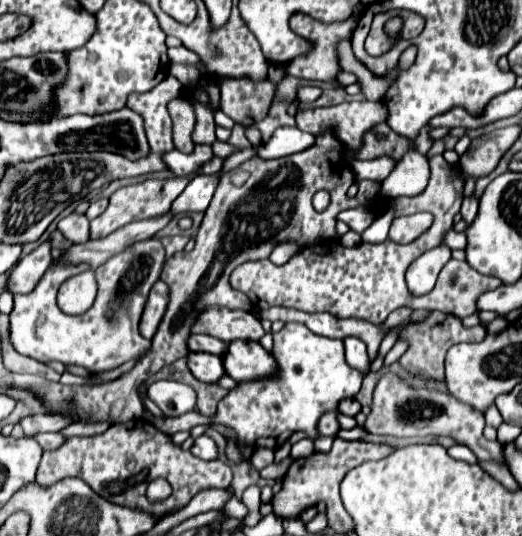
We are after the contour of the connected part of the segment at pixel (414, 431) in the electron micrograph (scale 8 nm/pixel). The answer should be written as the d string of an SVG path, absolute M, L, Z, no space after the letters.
M386 372L378 380L378 384L374 388L372 410L366 416L366 422L362 428L368 434L398 436L398 438L428 436L428 434L448 436L448 438L456 440L458 444L466 444L478 456L478 460L494 458L504 464L500 442L490 442L482 434L484 414L480 410L474 410L472 406L460 402L458 398L450 396L448 392L440 392L436 388L414 388L394 372Z

